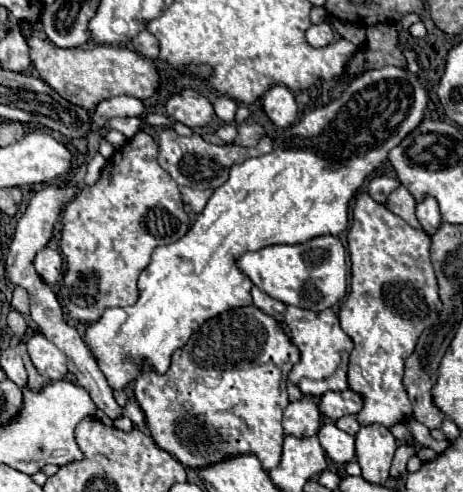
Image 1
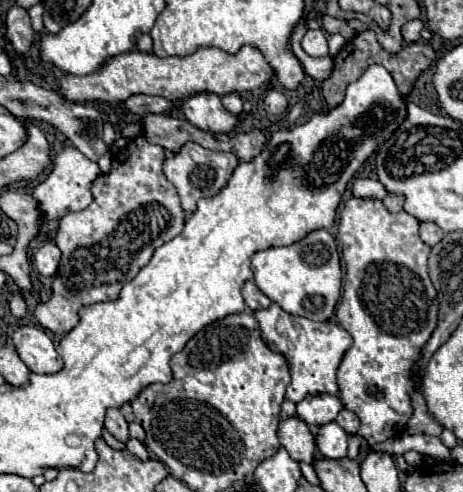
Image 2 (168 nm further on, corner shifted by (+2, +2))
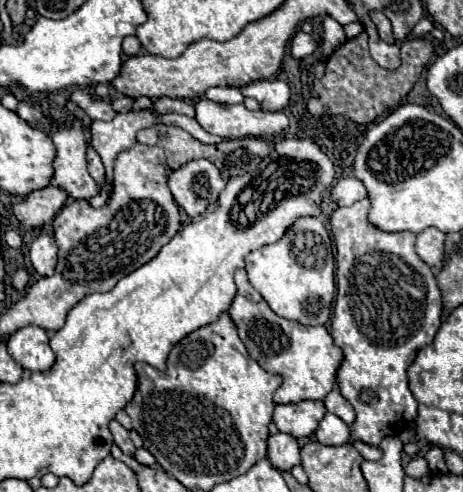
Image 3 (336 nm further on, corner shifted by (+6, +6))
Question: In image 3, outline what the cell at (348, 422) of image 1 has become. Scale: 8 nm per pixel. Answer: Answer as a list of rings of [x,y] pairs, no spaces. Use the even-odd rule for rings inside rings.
[[[338,385],[326,395],[324,405],[326,405],[326,409],[328,409],[330,413],[338,415],[346,425],[350,425],[350,423],[354,421],[354,409],[352,409],[352,405],[348,405],[348,401],[340,395]]]

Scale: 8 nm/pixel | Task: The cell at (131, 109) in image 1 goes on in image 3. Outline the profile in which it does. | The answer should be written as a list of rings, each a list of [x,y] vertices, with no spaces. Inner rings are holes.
[[[160,97],[154,101],[154,109],[164,115],[164,113],[180,113],[180,115],[188,115],[188,117],[194,117],[196,111],[194,111],[194,105],[184,101],[184,99],[170,99],[170,97]]]

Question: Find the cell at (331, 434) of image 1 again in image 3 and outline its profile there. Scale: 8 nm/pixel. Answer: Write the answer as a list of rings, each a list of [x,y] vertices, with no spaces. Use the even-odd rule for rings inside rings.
[[[326,411],[322,421],[318,423],[316,437],[322,445],[344,445],[350,439],[350,429],[340,417]]]

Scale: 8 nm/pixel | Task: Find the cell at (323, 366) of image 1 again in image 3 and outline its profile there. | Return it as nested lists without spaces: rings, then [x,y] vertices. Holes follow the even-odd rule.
[[[236,295],[232,299],[232,305],[228,309],[228,315],[232,323],[236,325],[238,337],[242,339],[244,347],[248,349],[250,357],[268,373],[282,375],[282,385],[274,393],[274,403],[300,403],[300,401],[322,401],[334,387],[336,383],[336,371],[342,363],[342,349],[334,345],[332,335],[326,331],[326,327],[306,327],[296,321],[286,321],[278,317],[264,301],[260,303],[250,303],[248,299]]]

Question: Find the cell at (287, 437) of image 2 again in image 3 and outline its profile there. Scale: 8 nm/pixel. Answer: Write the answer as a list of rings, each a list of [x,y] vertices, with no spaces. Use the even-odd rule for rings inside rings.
[[[286,433],[272,435],[268,439],[268,461],[278,471],[290,471],[294,465],[300,465],[298,441]]]

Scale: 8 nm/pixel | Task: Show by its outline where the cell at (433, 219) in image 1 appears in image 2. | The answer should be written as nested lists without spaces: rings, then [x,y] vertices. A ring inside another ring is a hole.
[[[422,221],[420,223],[420,237],[422,237],[424,243],[428,243],[432,247],[432,245],[436,245],[444,237],[444,231],[436,223],[432,223],[432,221]]]

